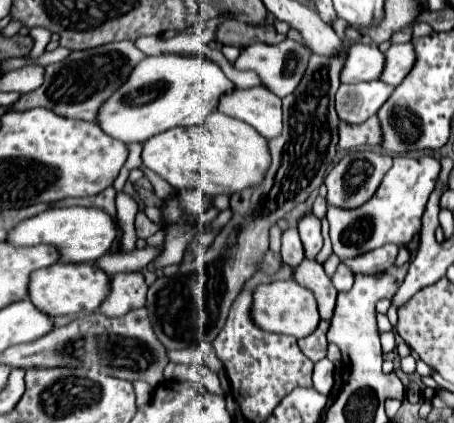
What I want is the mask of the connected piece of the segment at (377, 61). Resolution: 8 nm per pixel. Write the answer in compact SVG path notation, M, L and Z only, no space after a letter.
M355 43L349 47L347 61L341 71L341 83L361 83L381 77L385 55L371 43Z

